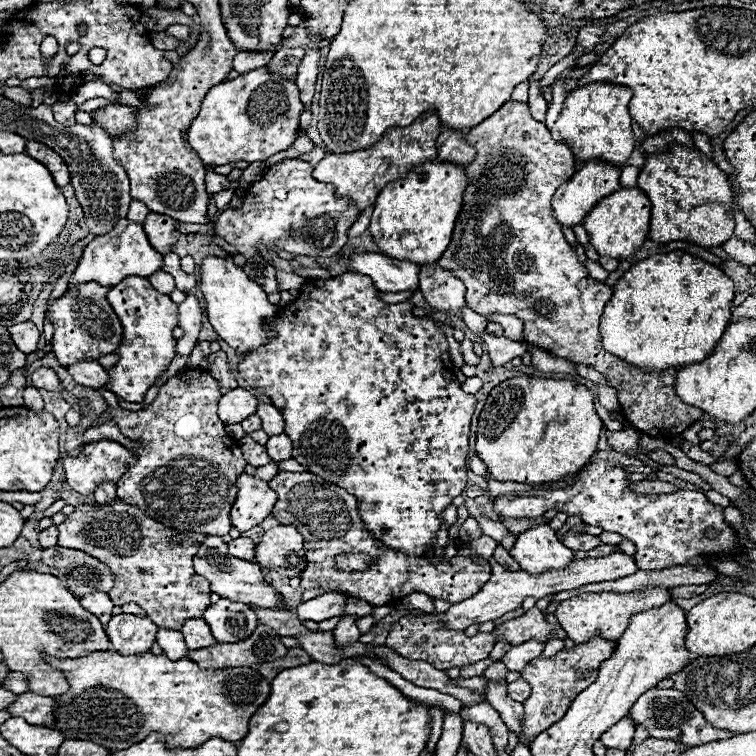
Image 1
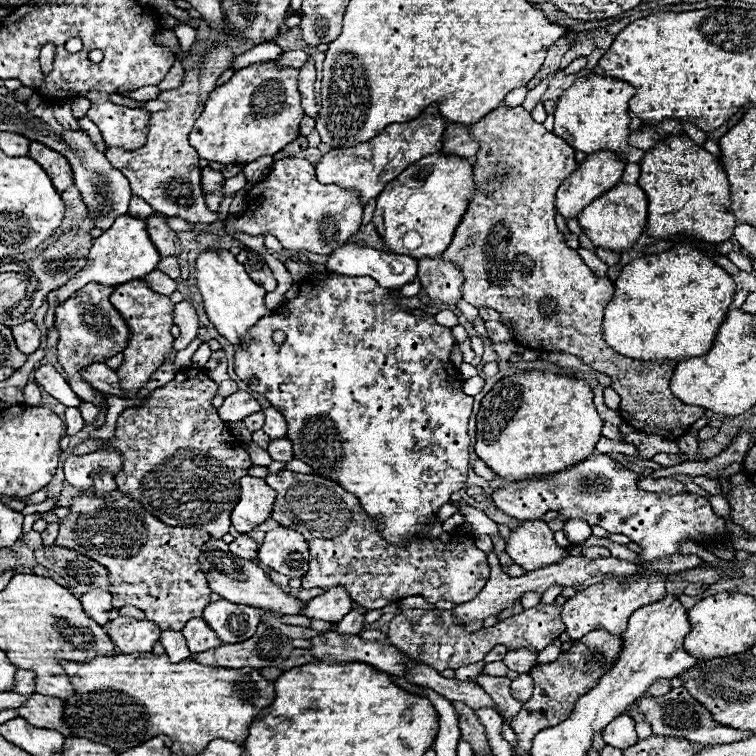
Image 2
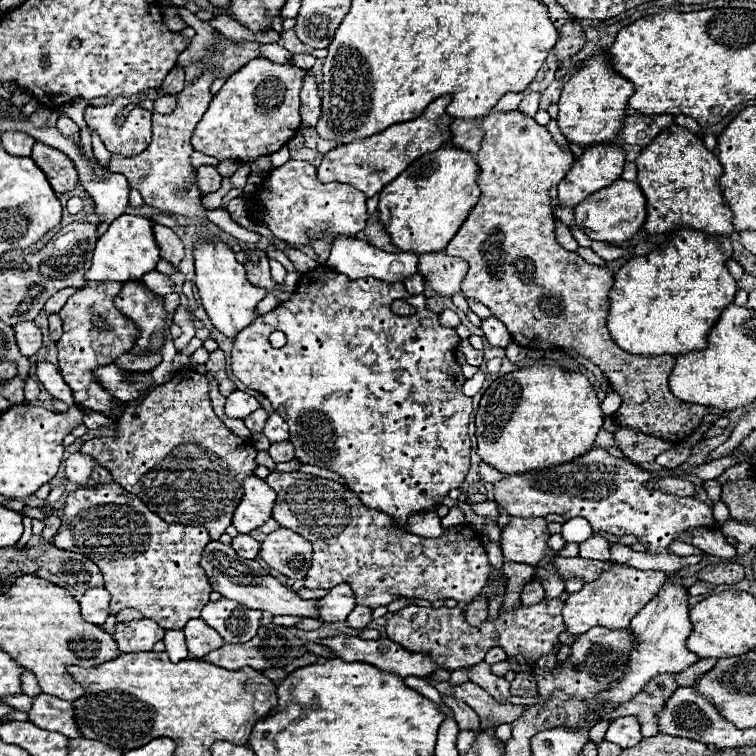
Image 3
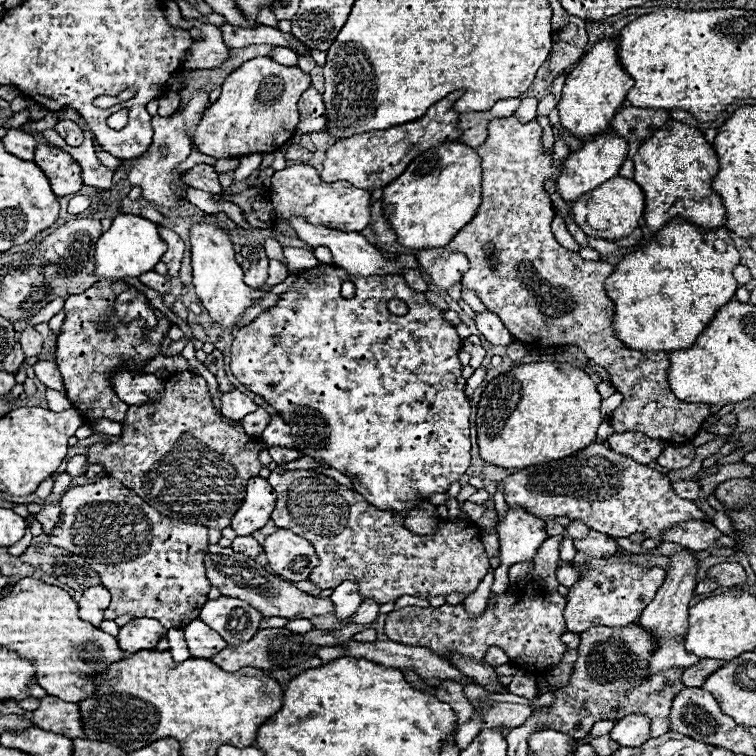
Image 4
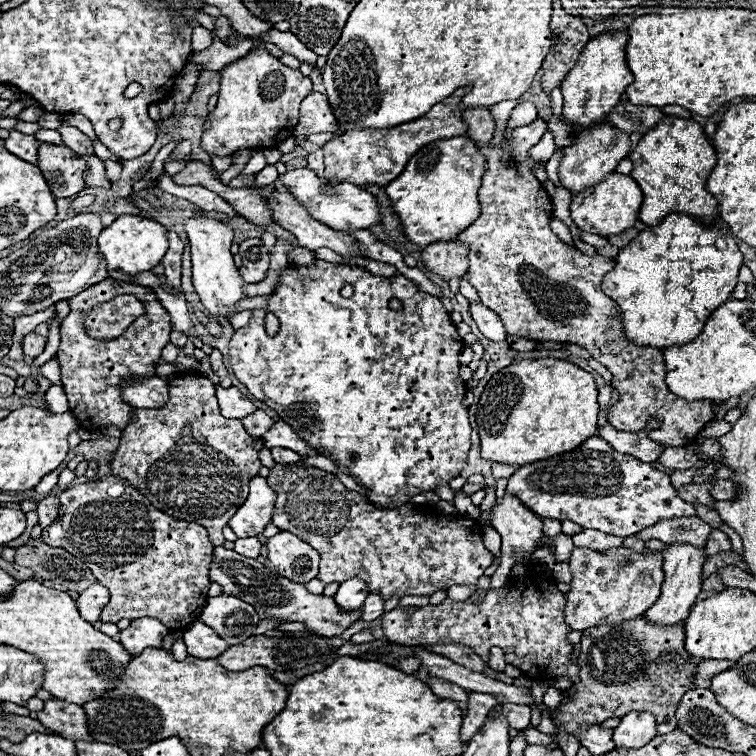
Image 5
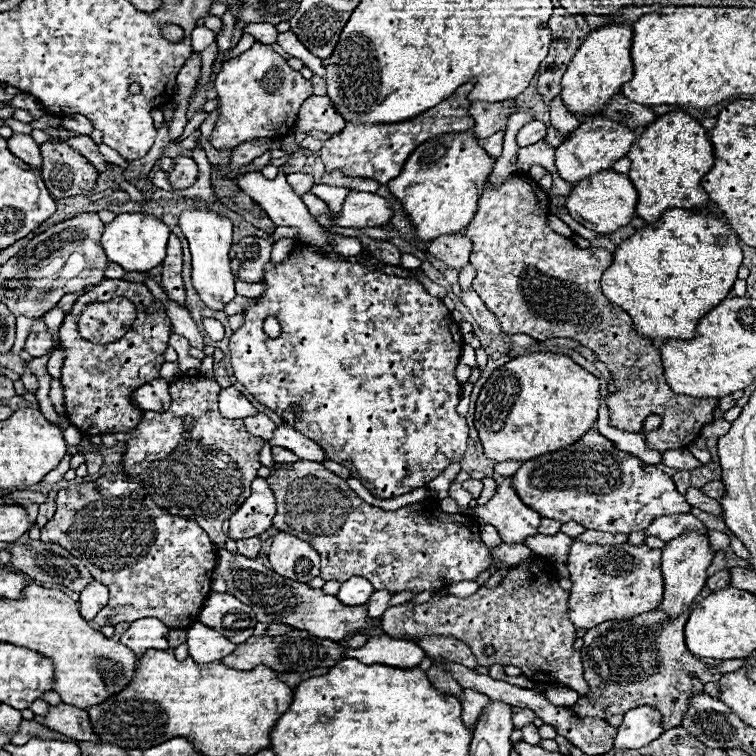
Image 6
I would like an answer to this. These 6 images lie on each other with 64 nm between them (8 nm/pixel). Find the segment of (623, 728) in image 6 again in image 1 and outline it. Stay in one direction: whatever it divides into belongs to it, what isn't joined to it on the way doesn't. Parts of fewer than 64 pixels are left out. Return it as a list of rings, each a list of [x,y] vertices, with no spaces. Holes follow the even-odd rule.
[[[628,716],[618,720],[600,736],[606,748],[616,748],[616,750],[626,750],[632,744],[632,738],[634,738],[634,722]]]

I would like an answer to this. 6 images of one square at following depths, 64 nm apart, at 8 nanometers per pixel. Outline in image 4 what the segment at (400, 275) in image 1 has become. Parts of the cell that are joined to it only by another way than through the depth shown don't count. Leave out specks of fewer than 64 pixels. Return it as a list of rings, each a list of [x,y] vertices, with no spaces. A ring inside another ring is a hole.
[[[292,216],[292,220],[288,220],[288,224],[296,230],[298,238],[302,242],[306,242],[308,246],[312,246],[312,248],[326,246],[333,256],[333,264],[344,268],[348,274],[354,274],[354,276],[380,276],[380,274],[400,274],[402,268],[412,268],[412,270],[418,268],[416,256],[402,254],[396,260],[388,260],[372,244],[368,244],[362,234],[356,234],[356,232],[336,232],[332,228],[310,224],[302,216]]]

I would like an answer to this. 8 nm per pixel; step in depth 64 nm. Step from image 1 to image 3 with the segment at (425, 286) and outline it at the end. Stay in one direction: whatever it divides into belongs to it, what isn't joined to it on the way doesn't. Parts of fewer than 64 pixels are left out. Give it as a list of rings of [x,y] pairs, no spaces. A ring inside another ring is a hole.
[[[428,252],[418,256],[418,272],[424,276],[426,286],[430,286],[436,294],[452,298],[452,294],[460,290],[460,282],[468,272],[468,264],[458,256]]]

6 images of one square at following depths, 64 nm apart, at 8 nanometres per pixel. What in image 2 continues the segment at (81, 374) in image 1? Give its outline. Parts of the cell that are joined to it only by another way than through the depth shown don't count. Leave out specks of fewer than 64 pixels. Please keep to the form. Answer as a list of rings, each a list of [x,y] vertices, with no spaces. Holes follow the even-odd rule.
[[[92,364],[86,370],[82,370],[84,380],[88,380],[96,390],[104,392],[104,394],[112,394],[118,398],[124,398],[124,392],[120,390],[118,384],[118,374],[116,370],[108,368],[106,364]]]

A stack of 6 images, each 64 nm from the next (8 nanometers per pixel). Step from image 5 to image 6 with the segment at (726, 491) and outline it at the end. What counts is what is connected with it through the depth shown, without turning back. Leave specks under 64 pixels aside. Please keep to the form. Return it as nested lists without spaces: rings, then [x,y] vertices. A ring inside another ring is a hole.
[[[714,480],[714,482],[708,482],[708,484],[704,484],[702,488],[700,488],[706,496],[710,496],[710,498],[720,498],[722,494],[724,494],[724,484],[720,482],[720,480]]]

